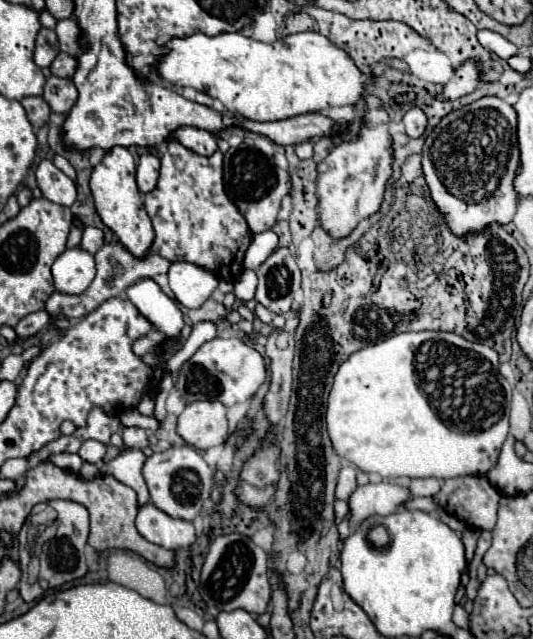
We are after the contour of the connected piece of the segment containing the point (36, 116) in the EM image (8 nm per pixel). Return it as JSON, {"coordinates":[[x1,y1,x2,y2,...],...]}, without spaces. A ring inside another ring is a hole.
{"coordinates":[[28,96,20,102,26,110,26,116,30,120,30,124,38,130,42,128,46,122,48,122,48,116,50,116,50,106,44,102,42,96]]}

